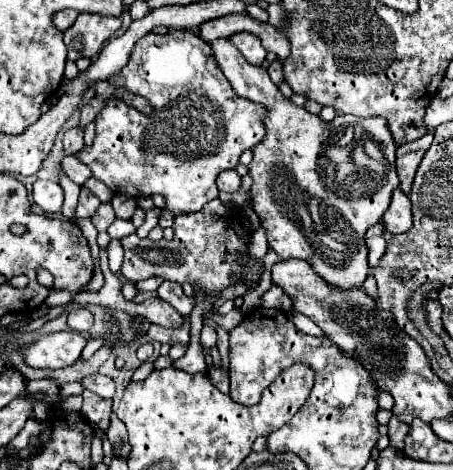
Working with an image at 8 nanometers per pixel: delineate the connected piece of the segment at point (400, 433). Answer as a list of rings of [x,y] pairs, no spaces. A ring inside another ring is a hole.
[[[395,414],[391,416],[391,420],[389,420],[389,438],[391,438],[391,446],[395,446],[395,448],[403,448],[403,438],[405,438],[405,434],[407,434],[407,430],[409,430],[409,426],[405,424],[405,422],[401,422]]]

